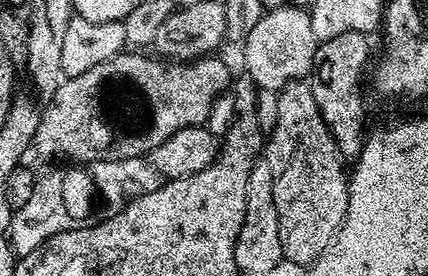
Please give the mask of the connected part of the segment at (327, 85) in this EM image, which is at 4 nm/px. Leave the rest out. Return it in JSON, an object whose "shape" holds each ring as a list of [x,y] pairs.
{"shape":[[[348,32],[320,41],[315,50],[313,66],[307,75],[311,94],[315,94],[315,106],[319,106],[319,114],[323,114],[323,122],[329,125],[329,133],[345,158],[356,158],[365,145],[367,127],[365,100],[361,97],[361,75],[369,60],[369,40],[366,33]]]}

